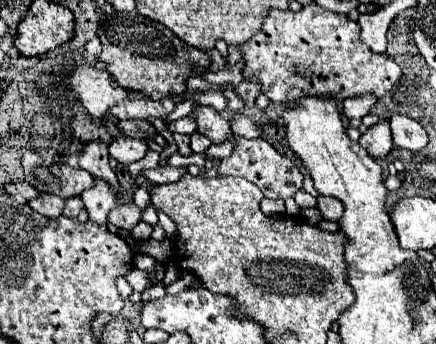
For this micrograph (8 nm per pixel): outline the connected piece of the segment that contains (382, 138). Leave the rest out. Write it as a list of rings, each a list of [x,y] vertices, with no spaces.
[[[379,120],[377,124],[373,124],[373,126],[359,138],[359,144],[361,144],[373,158],[385,158],[385,156],[391,152],[391,148],[393,148],[389,122],[387,122],[387,120]]]

